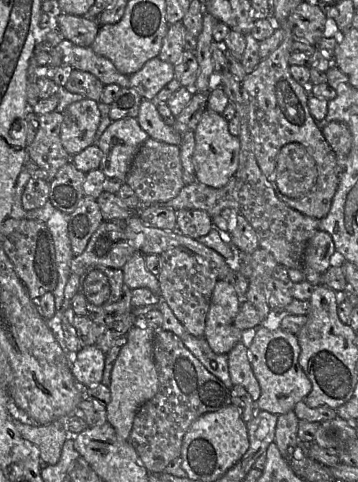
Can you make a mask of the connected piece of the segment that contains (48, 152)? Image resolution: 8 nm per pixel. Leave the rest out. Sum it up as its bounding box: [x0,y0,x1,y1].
[27,111,72,182]

